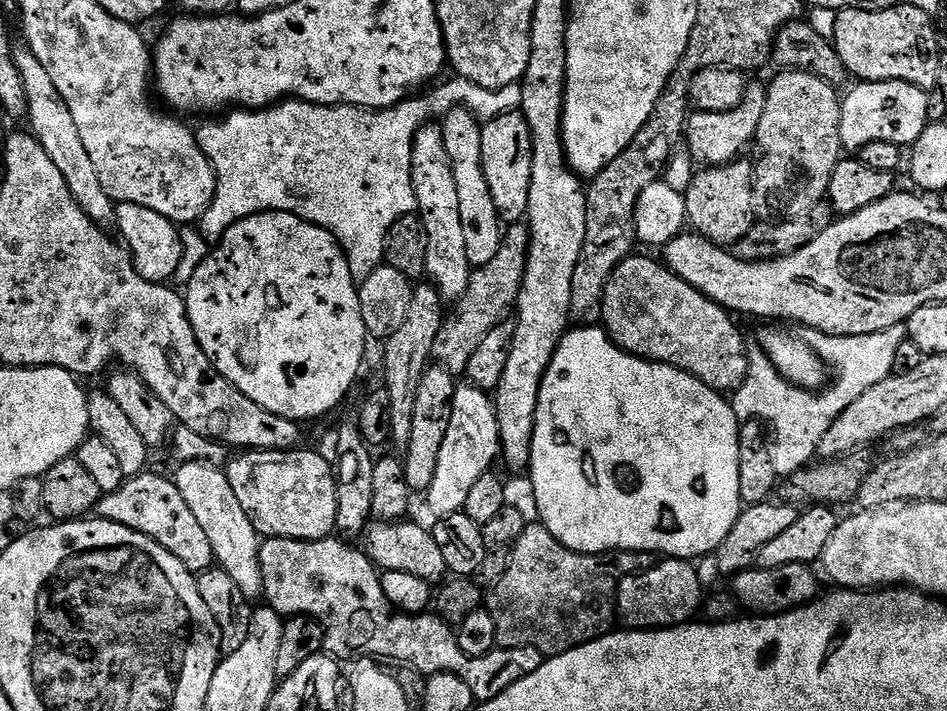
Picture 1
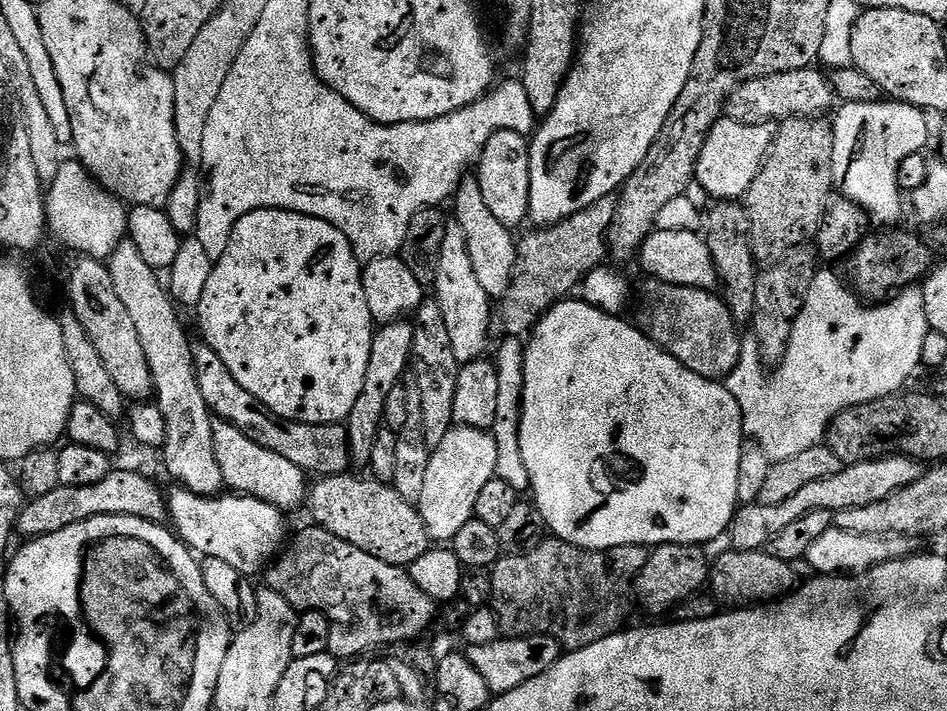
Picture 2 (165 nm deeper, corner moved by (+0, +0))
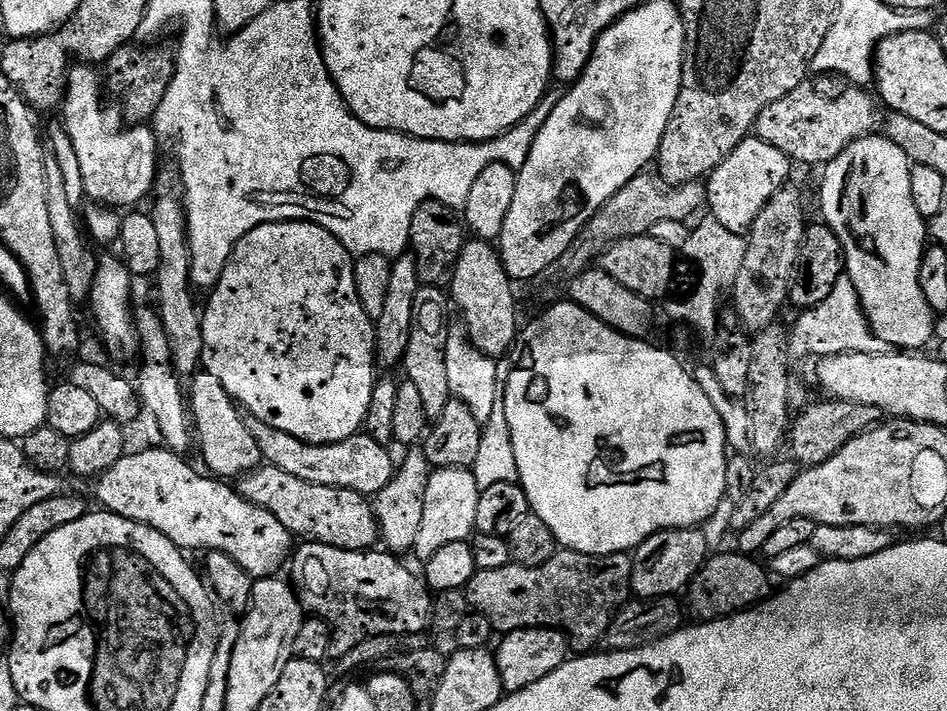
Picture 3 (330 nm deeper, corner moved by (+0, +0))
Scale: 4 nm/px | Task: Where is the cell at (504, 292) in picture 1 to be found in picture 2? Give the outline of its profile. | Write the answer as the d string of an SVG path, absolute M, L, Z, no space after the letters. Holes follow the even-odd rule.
M605 198L588 208L575 212L561 224L532 230L524 241L515 245L516 264L512 267L512 282L504 295L499 297L494 315L490 320L493 333L504 336L523 337L536 327L545 312L553 304L565 299L572 287L579 285L593 268L601 265L608 252L608 227L612 225L612 213L616 210L616 200Z

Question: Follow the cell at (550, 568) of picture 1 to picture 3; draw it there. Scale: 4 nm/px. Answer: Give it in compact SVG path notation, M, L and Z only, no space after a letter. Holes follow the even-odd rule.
M558 550L554 554L554 558L550 558L550 562L546 562L537 568L527 568L524 564L517 564L515 562L502 566L498 570L486 570L485 572L477 571L476 575L472 577L466 589L468 596L468 607L473 612L481 612L486 618L490 618L493 629L497 633L507 634L514 630L522 630L523 628L558 628L565 633L570 641L571 647L577 653L588 654L593 651L592 648L597 643L598 645L603 641L604 635L608 633L608 627L612 625L612 621L617 619L620 607L623 606L627 600L632 596L632 558L631 555L615 552L612 556L587 556L581 552L570 552L567 550Z

